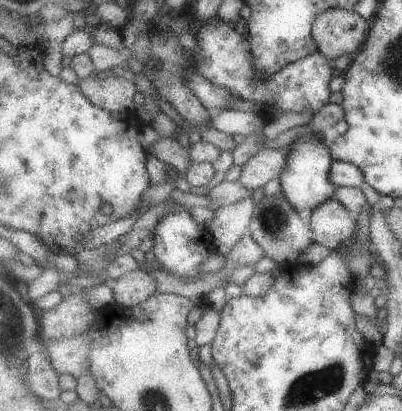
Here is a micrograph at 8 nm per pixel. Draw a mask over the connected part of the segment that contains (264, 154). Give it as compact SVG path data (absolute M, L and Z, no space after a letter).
M264 147L243 166L243 172L237 181L247 189L256 190L275 177L281 179L287 165L288 151L288 147L281 151Z

